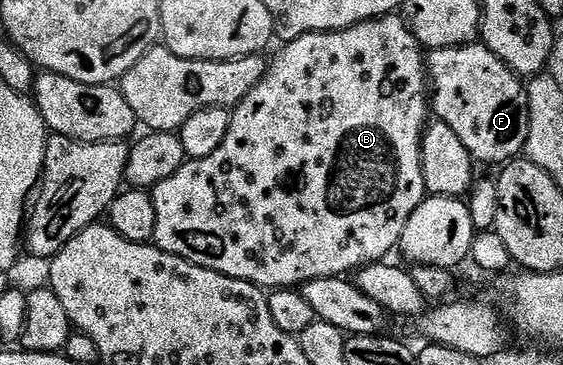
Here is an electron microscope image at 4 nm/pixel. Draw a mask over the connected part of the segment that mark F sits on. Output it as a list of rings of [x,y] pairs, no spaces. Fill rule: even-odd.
[[[471,43],[469,45],[453,45],[452,47],[444,47],[443,49],[429,50],[426,53],[426,68],[428,70],[428,85],[432,90],[433,116],[439,121],[448,123],[448,127],[452,127],[452,131],[456,131],[456,135],[460,135],[460,143],[464,143],[464,147],[468,147],[468,151],[474,156],[475,162],[482,164],[483,161],[486,165],[501,167],[523,156],[526,140],[528,139],[528,95],[526,94],[526,85],[523,78],[510,70],[487,45]]]

